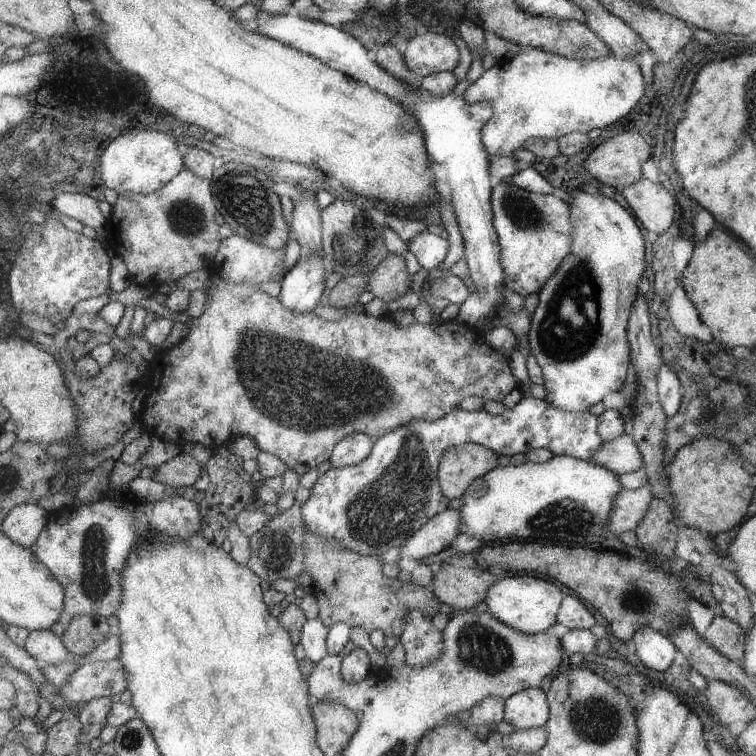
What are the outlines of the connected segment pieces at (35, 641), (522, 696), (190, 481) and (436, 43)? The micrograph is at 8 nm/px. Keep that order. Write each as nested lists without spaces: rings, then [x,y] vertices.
[[[53,629],[30,631],[26,649],[43,665],[58,664],[71,659],[71,652]]]
[[[530,688],[512,697],[506,702],[505,722],[515,729],[536,729],[545,727],[550,720],[550,701],[541,688]]]
[[[182,452],[158,467],[152,477],[167,486],[183,488],[193,486],[203,476],[203,469],[204,465],[195,456]]]
[[[426,30],[409,40],[404,57],[407,66],[421,78],[430,74],[451,73],[461,62],[461,52],[453,37]]]

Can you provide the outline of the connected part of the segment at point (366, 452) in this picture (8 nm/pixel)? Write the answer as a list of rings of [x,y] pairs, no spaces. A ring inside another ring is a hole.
[[[351,433],[335,447],[330,462],[338,469],[361,464],[372,452],[376,439],[365,433]]]

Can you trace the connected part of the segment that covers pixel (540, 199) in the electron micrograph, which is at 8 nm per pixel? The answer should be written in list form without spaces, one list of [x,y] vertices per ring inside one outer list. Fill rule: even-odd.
[[[509,178],[493,188],[492,210],[506,274],[504,286],[523,299],[541,293],[563,261],[571,256],[576,228],[570,202],[555,193],[530,193],[515,186]]]

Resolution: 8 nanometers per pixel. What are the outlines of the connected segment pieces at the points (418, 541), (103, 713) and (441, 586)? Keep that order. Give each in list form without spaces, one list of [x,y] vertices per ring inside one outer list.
[[[554,455],[546,463],[527,461],[522,465],[497,467],[485,477],[478,478],[470,489],[462,496],[459,509],[443,508],[425,527],[418,530],[401,548],[400,557],[419,560],[431,554],[439,554],[451,546],[451,542],[463,533],[477,538],[482,546],[509,541],[545,540],[553,545],[566,545],[572,548],[592,548],[592,550],[609,550],[601,546],[601,542],[610,536],[618,537],[610,531],[610,518],[616,508],[616,499],[622,493],[623,484],[618,474],[598,465],[595,461],[580,458]]]
[[[110,697],[90,700],[78,714],[82,722],[82,736],[87,739],[97,738],[108,724],[108,718],[113,708],[113,700]]]
[[[440,564],[431,584],[434,593],[443,604],[458,612],[473,611],[477,604],[485,601],[487,593],[499,576],[483,568],[468,568]]]

